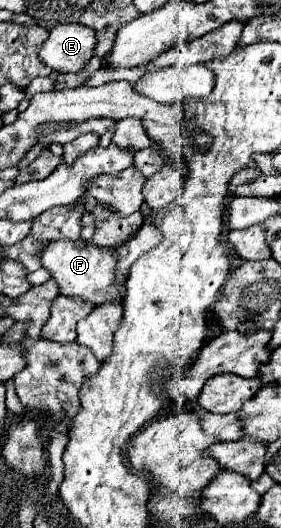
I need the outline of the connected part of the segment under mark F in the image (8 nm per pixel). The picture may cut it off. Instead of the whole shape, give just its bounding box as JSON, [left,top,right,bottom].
[42,240,122,306]

